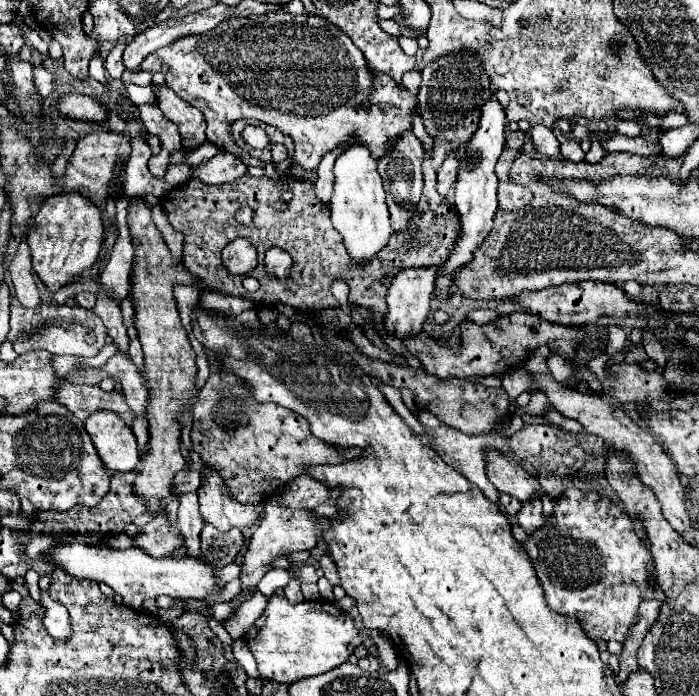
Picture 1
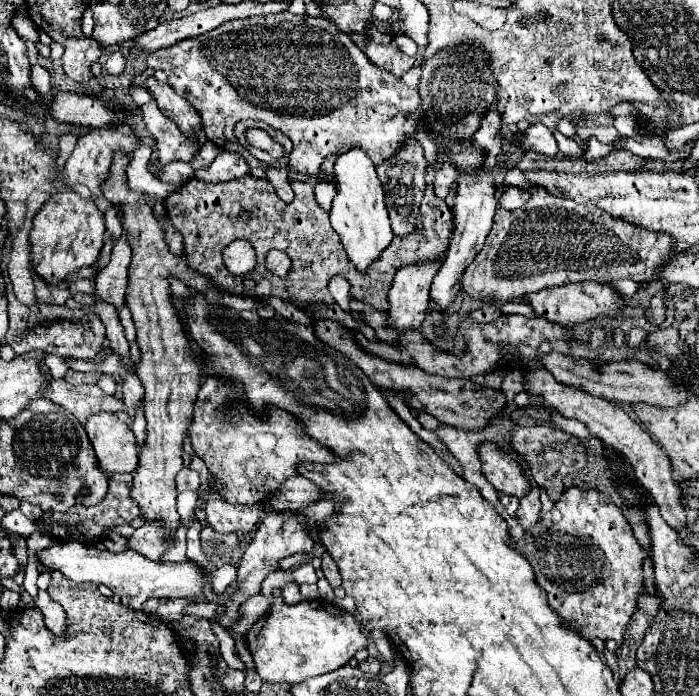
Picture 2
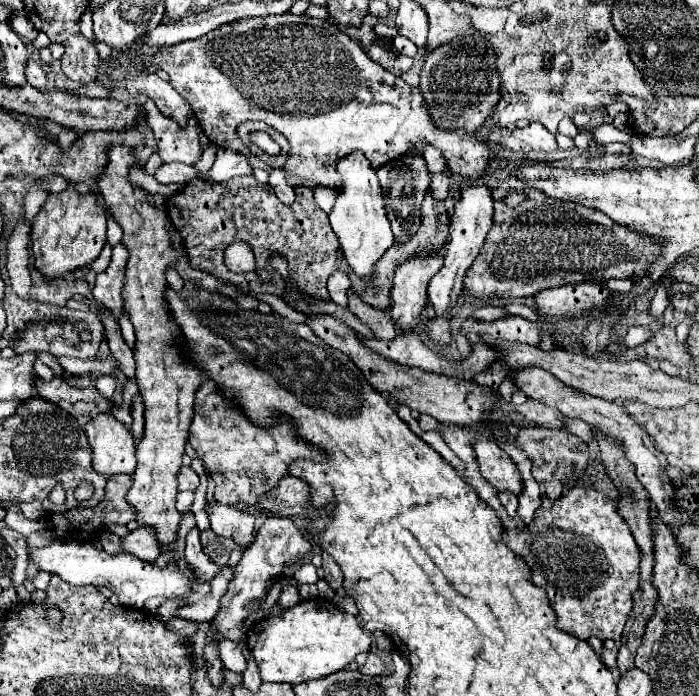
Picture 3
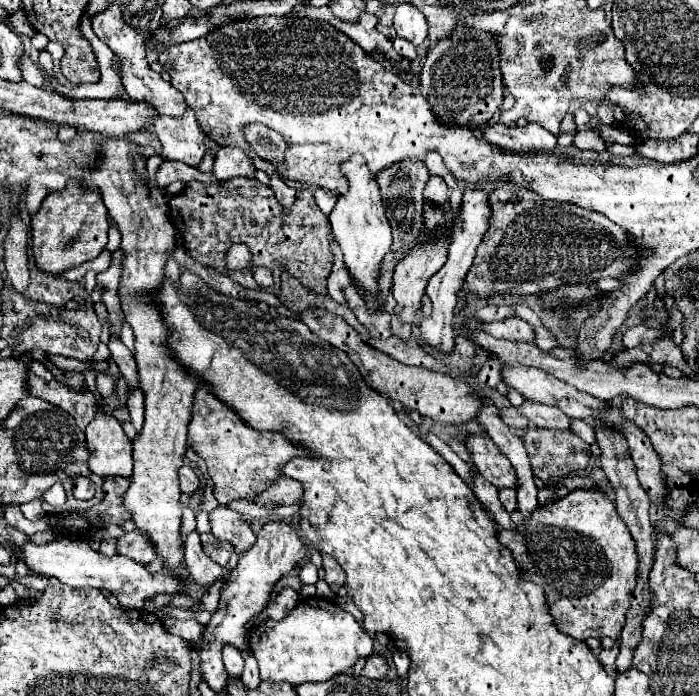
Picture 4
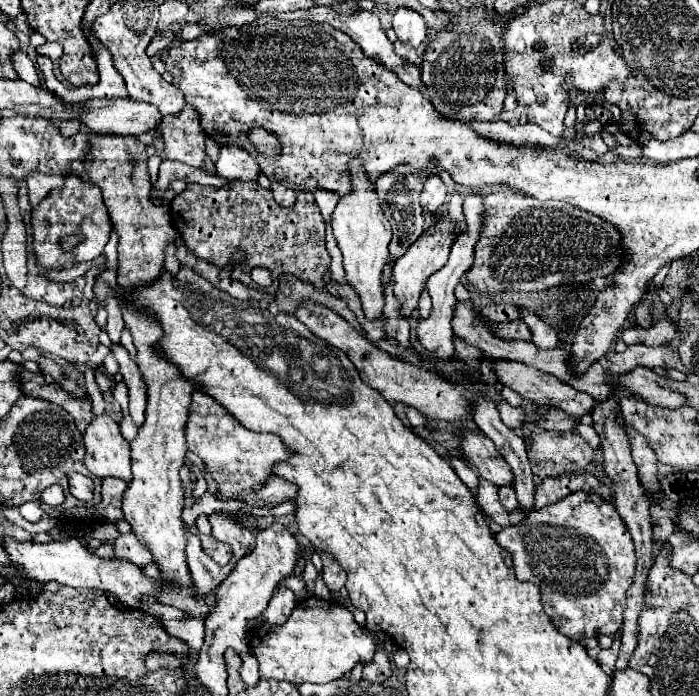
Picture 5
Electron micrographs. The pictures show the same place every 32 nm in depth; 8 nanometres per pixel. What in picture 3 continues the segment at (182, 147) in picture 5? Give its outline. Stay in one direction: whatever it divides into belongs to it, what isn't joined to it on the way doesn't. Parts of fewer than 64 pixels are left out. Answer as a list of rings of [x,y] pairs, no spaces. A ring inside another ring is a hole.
[[[152,100],[145,103],[145,120],[158,142],[158,154],[164,164],[168,162],[184,162],[194,164],[202,146],[198,140],[200,128],[194,120],[188,122],[186,128],[180,128],[174,120],[164,116]]]

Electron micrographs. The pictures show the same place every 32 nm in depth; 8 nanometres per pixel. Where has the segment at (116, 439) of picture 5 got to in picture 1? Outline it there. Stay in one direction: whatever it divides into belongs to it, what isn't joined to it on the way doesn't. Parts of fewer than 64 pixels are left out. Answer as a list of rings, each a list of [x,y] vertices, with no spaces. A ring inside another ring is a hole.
[[[100,410],[86,418],[86,432],[90,434],[104,466],[114,472],[130,472],[140,462],[140,452],[130,426],[118,414]]]

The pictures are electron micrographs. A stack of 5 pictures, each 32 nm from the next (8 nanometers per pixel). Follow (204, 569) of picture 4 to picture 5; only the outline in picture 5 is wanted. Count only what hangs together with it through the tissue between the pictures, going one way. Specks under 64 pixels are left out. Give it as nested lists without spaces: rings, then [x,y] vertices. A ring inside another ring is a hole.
[[[188,534],[186,562],[188,562],[190,576],[192,576],[198,592],[200,592],[200,596],[206,596],[216,586],[220,586],[236,566],[236,561],[233,558],[226,566],[218,566],[210,556],[204,554],[200,540],[194,534]]]

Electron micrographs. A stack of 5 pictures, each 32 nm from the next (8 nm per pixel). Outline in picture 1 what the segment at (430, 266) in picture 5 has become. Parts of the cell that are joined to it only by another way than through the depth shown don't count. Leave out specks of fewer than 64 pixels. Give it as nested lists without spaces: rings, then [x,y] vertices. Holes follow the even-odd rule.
[[[410,268],[410,270],[400,270],[396,278],[392,280],[392,286],[388,290],[386,302],[388,302],[388,314],[384,318],[384,332],[406,340],[414,338],[416,334],[422,332],[422,326],[430,314],[430,302],[434,294],[434,280],[436,280],[438,270],[436,268]]]

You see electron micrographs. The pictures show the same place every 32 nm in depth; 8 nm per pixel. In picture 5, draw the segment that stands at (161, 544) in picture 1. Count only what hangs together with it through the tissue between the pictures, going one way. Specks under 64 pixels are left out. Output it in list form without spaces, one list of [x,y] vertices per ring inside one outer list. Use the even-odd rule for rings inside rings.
[[[128,532],[128,534],[122,534],[114,540],[114,556],[116,558],[126,558],[126,560],[132,560],[134,564],[140,564],[142,568],[148,566],[152,562],[152,552],[136,538],[136,534]]]

